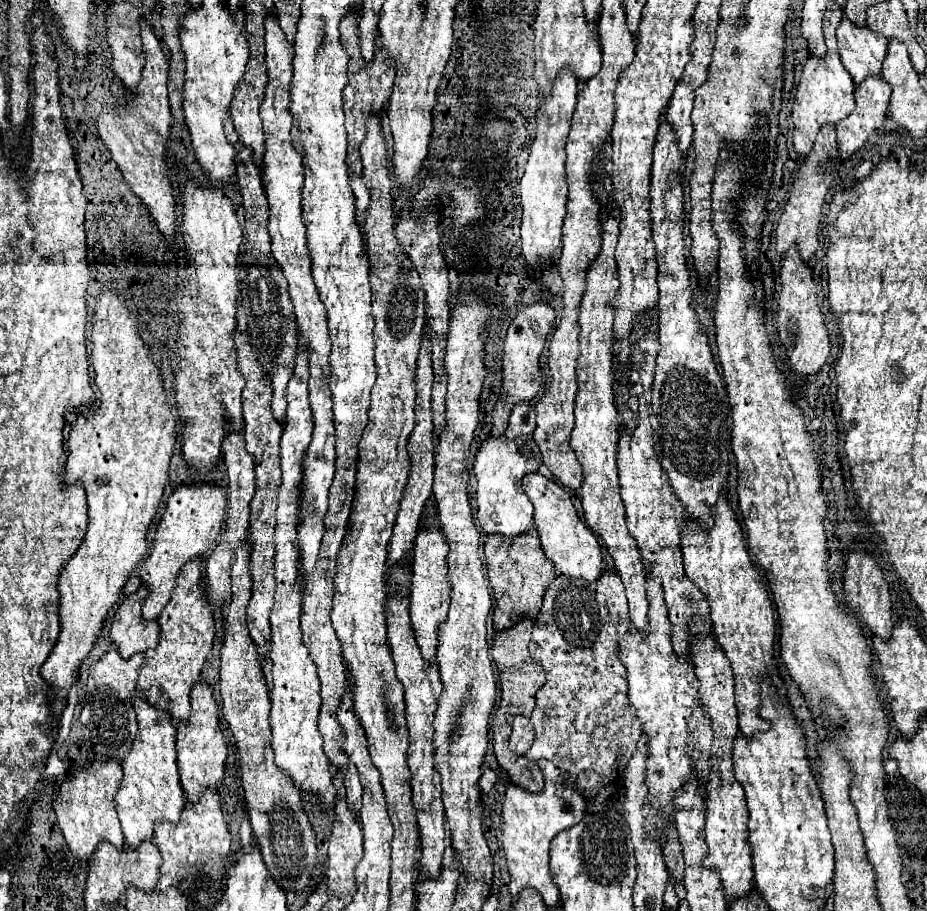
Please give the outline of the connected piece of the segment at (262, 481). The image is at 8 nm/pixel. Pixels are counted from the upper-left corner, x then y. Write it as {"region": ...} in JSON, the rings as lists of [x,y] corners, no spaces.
{"region":[[[238,329],[234,333],[234,343],[238,351],[238,371],[246,379],[246,385],[242,389],[242,415],[244,415],[244,441],[246,451],[254,457],[254,471],[256,471],[256,493],[250,503],[250,529],[248,529],[248,545],[250,545],[250,575],[252,575],[252,597],[248,605],[248,629],[250,637],[258,647],[258,657],[262,663],[264,673],[270,671],[270,623],[268,615],[272,611],[272,597],[274,597],[274,577],[272,577],[272,557],[274,557],[274,525],[276,525],[276,489],[280,485],[280,451],[278,443],[282,437],[282,425],[272,417],[270,411],[270,399],[272,399],[272,387],[270,379],[260,369],[260,363],[256,361],[252,353],[252,345],[248,343],[248,337],[242,335]]]}

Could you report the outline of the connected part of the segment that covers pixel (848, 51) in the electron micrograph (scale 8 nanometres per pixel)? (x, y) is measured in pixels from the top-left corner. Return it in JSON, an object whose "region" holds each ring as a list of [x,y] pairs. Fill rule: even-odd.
{"region":[[[842,19],[836,35],[842,63],[856,85],[866,77],[878,77],[882,73],[882,63],[888,53],[888,39],[884,35],[856,29],[848,19]]]}

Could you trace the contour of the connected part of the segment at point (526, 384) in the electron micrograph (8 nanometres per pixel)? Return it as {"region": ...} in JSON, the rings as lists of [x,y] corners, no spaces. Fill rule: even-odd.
{"region":[[[532,303],[532,305],[524,307],[524,311],[518,313],[514,317],[514,321],[510,323],[506,343],[504,343],[504,359],[502,359],[502,373],[504,373],[502,393],[500,393],[500,399],[492,411],[492,421],[494,421],[492,437],[500,437],[506,431],[508,417],[510,417],[516,403],[532,401],[538,395],[538,389],[542,383],[538,359],[540,359],[540,353],[546,345],[546,337],[552,329],[552,323],[554,323],[554,309],[546,303]]]}

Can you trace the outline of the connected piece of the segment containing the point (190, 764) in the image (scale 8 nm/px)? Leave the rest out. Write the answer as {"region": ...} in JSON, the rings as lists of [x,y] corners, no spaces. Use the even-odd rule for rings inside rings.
{"region":[[[196,683],[196,687],[192,687],[190,701],[192,701],[190,719],[178,723],[176,753],[178,753],[180,783],[186,793],[186,799],[198,803],[200,797],[204,795],[204,789],[216,787],[224,779],[224,761],[228,757],[228,749],[224,743],[224,735],[218,727],[218,707],[212,697],[212,689],[206,683]]]}

